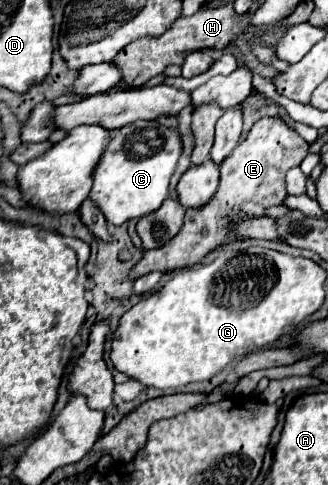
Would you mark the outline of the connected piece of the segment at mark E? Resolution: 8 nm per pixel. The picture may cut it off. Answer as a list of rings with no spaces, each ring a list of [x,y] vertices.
[[[264,116],[260,118],[248,136],[238,142],[232,154],[220,164],[220,184],[216,194],[202,208],[188,208],[180,232],[164,246],[144,252],[142,260],[130,270],[130,280],[138,280],[150,272],[174,272],[180,268],[196,266],[214,252],[218,246],[228,244],[238,238],[230,222],[240,224],[248,218],[266,216],[270,206],[278,206],[288,198],[286,190],[286,172],[300,166],[306,158],[310,144],[286,124],[284,118]]]

